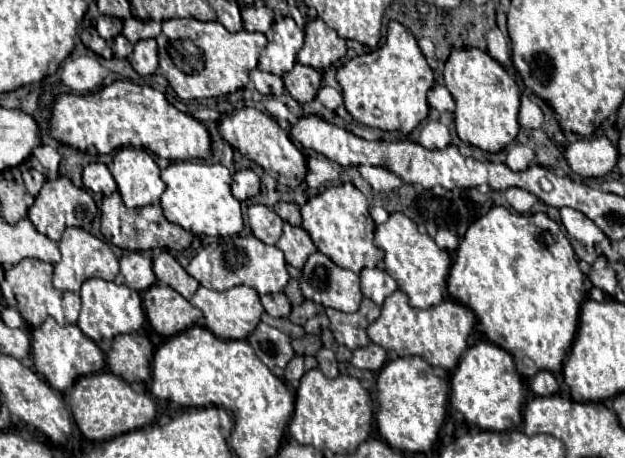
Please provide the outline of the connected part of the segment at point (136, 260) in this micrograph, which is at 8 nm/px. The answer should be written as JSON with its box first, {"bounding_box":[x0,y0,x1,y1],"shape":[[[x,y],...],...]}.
{"bounding_box":[121,252,157,292],"shape":[[[131,252],[121,258],[121,276],[129,288],[139,292],[157,282],[151,268],[151,258],[143,256],[141,252]]]}

